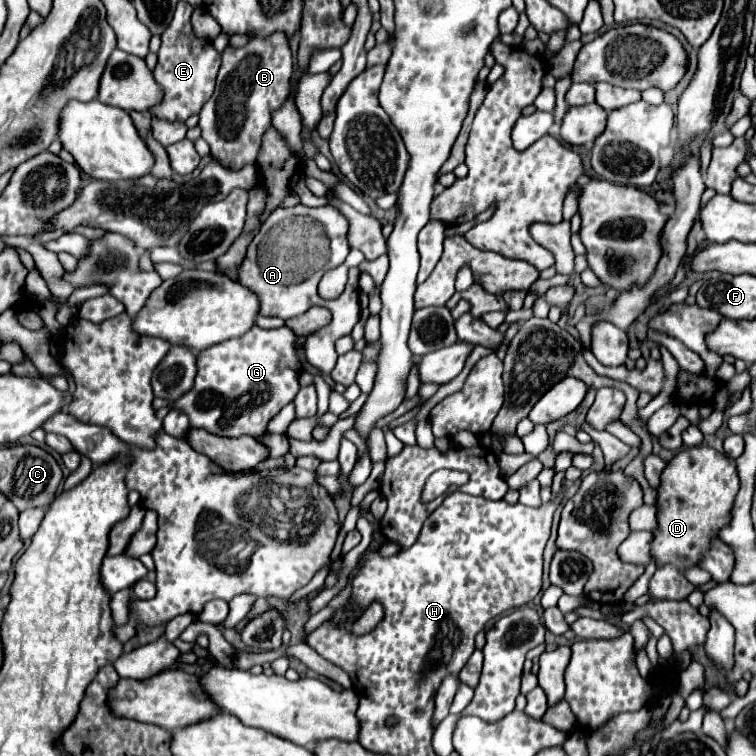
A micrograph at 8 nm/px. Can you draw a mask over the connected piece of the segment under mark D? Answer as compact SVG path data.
M693 446L693 448L685 448L681 452L675 454L673 460L667 462L663 474L661 474L661 482L657 488L657 528L653 530L653 540L651 540L651 558L657 562L657 566L661 564L673 564L675 568L679 568L679 572L685 572L689 568L695 568L701 564L701 560L705 558L707 550L711 548L713 540L717 540L717 532L721 532L721 528L729 526L731 510L733 510L733 500L739 492L739 476L737 476L737 466L733 460L729 460L723 452L717 452L715 448L709 446Z

